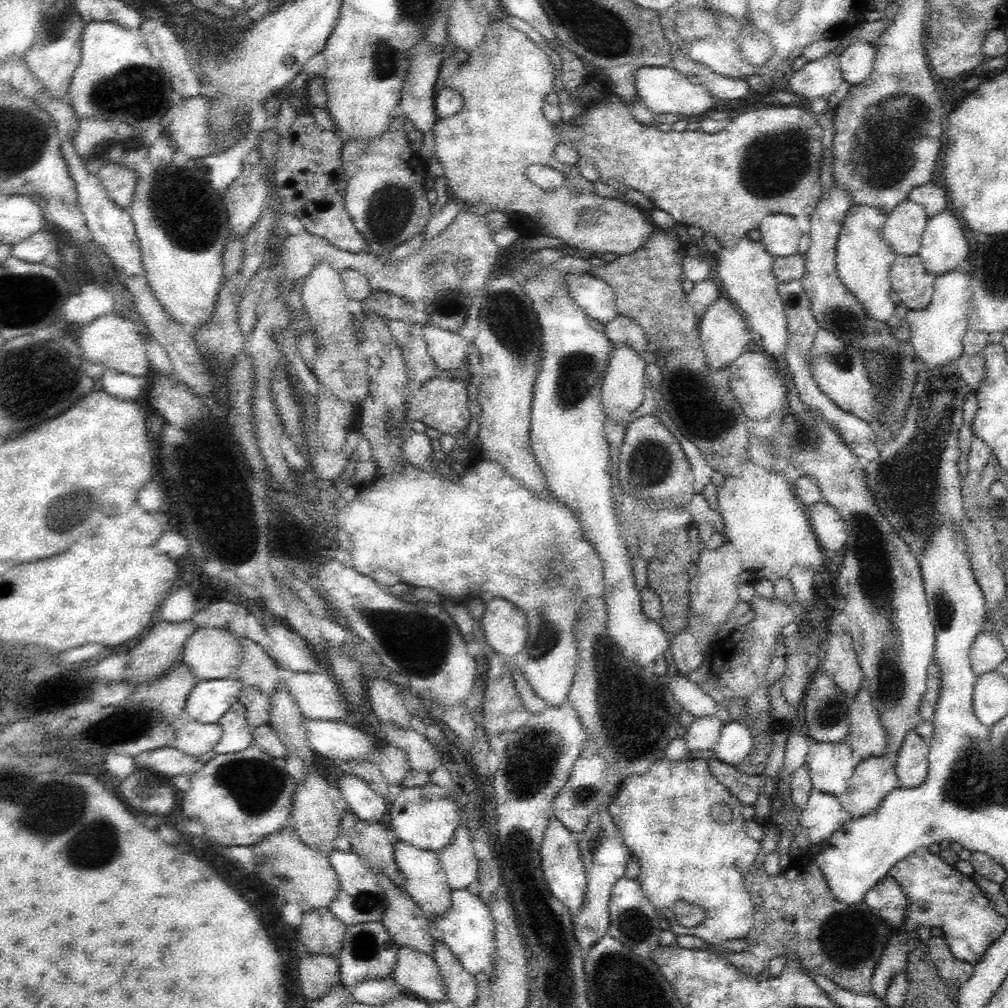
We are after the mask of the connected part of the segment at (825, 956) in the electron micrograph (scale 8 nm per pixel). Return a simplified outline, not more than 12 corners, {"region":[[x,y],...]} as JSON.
{"region":[[810,854],[750,866],[744,974],[792,948],[808,974],[874,994],[894,928],[838,902]]}

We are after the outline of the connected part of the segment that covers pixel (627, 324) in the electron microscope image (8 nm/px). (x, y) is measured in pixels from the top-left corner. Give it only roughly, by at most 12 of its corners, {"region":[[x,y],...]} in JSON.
{"region":[[614,316],[606,336],[614,348],[644,356],[644,328],[628,316]]}

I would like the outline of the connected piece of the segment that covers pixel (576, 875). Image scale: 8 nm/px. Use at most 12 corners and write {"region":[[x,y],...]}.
{"region":[[550,818],[540,856],[550,892],[574,914],[588,874],[578,842]]}

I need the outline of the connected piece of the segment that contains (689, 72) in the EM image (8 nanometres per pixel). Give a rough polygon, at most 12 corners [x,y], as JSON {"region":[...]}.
{"region":[[676,56],[672,66],[696,76],[722,100],[750,96],[744,78],[716,74],[700,62]]}

